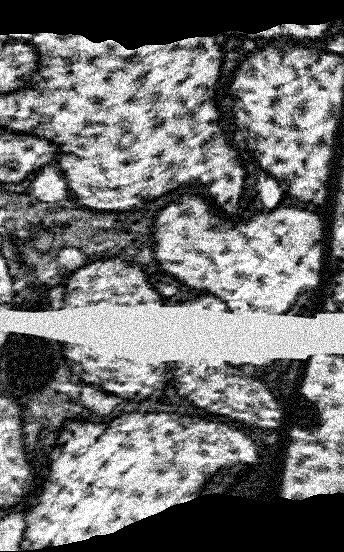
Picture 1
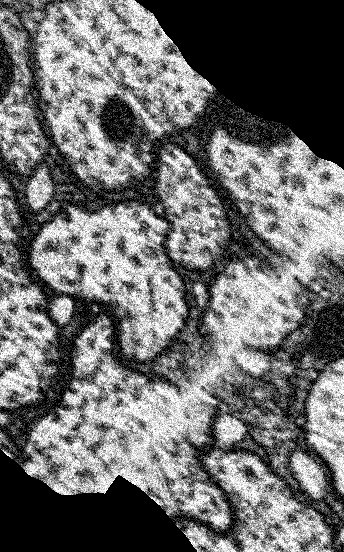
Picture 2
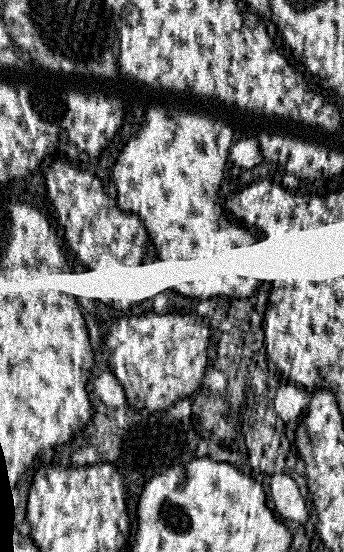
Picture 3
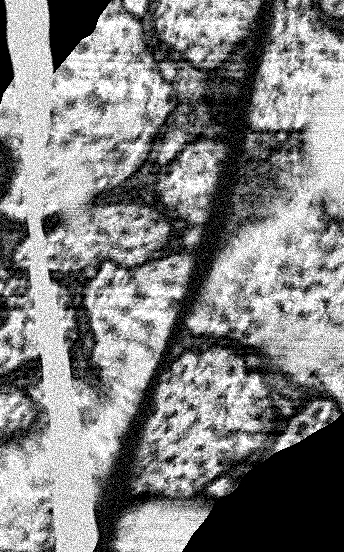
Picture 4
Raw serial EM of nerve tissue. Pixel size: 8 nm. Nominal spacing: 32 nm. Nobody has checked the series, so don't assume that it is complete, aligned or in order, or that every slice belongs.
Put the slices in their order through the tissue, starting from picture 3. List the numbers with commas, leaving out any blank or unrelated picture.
3, 1, 2, 4

